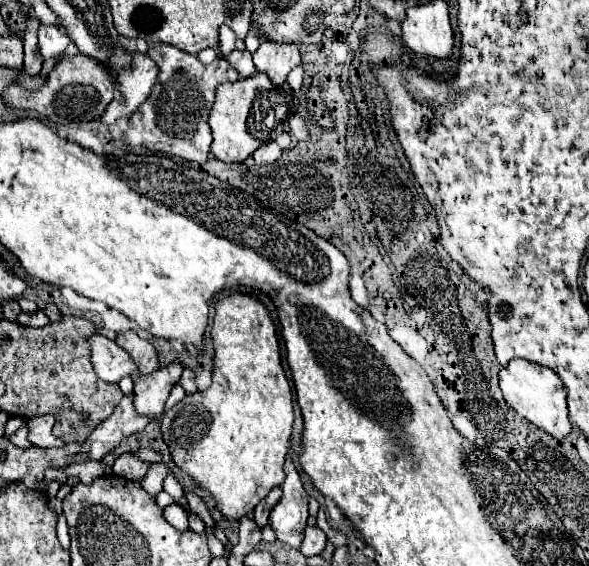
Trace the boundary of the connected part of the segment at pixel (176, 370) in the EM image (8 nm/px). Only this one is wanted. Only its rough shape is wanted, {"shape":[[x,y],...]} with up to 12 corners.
{"shape":[[173,361],[149,375],[133,375],[135,409],[159,417],[181,379]]}

